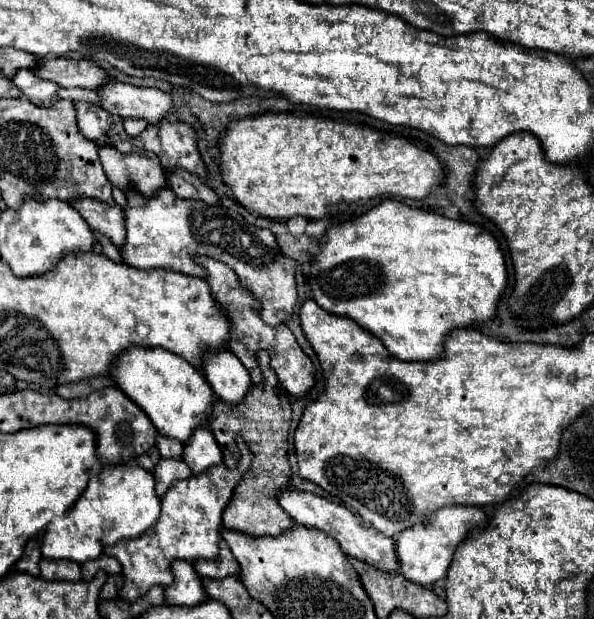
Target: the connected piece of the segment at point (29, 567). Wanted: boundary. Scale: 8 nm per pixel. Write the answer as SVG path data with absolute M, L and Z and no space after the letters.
M32 538L32 540L26 542L26 548L24 548L22 558L16 562L16 570L38 576L38 574L40 574L40 570L38 570L38 562L40 562L40 558L42 558L40 542L38 542L36 538Z

